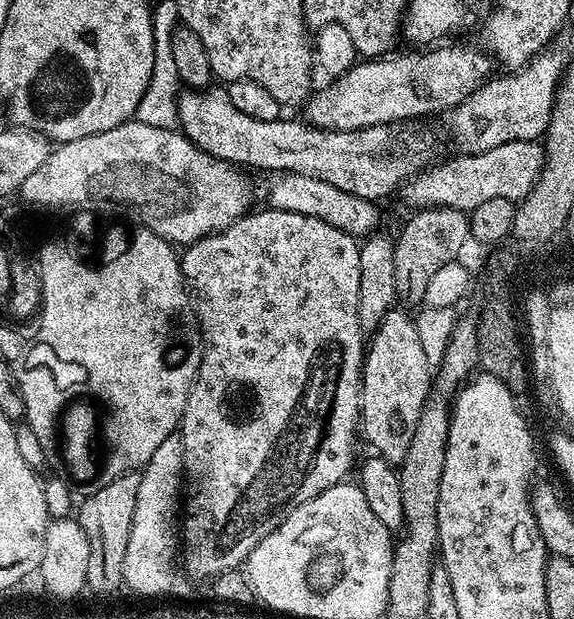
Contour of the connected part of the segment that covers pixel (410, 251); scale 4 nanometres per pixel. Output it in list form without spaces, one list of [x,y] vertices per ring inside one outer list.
[[[426,208],[420,209],[411,214],[403,230],[397,235],[394,248],[394,278],[395,293],[400,299],[407,299],[411,302],[420,303],[424,292],[429,286],[429,279],[437,274],[437,270],[458,259],[457,254],[470,239],[470,221],[468,215],[452,208]]]

